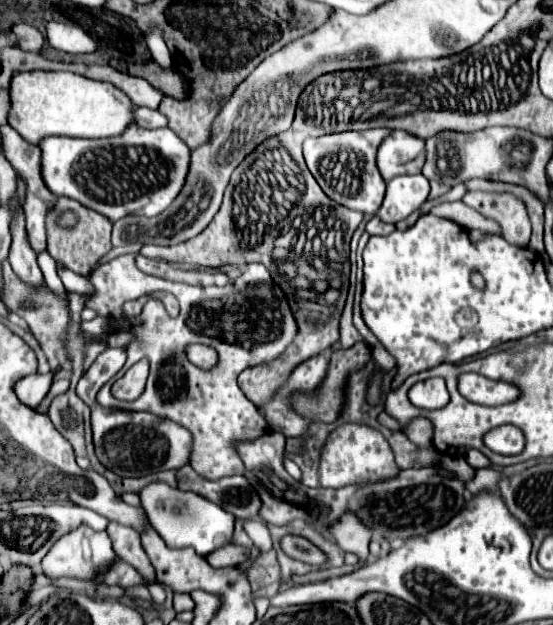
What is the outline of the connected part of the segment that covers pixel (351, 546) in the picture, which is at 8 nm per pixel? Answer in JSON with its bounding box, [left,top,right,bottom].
[331,513,373,563]

